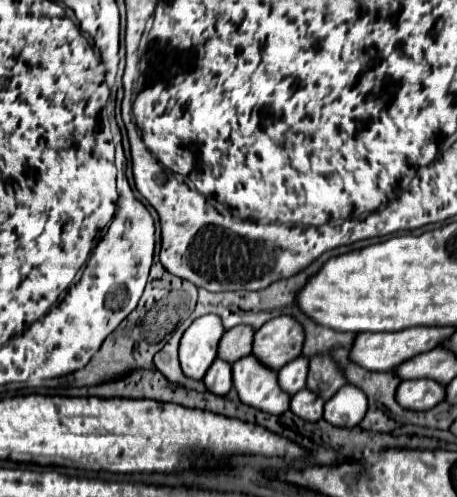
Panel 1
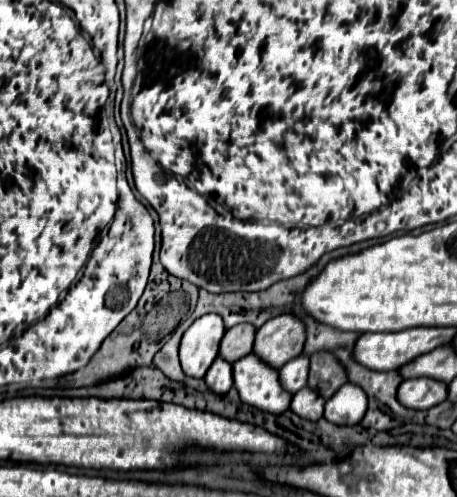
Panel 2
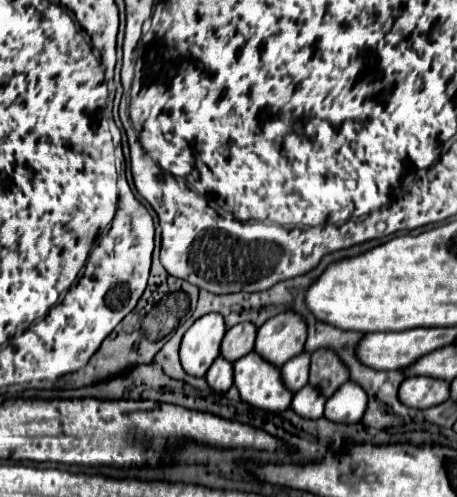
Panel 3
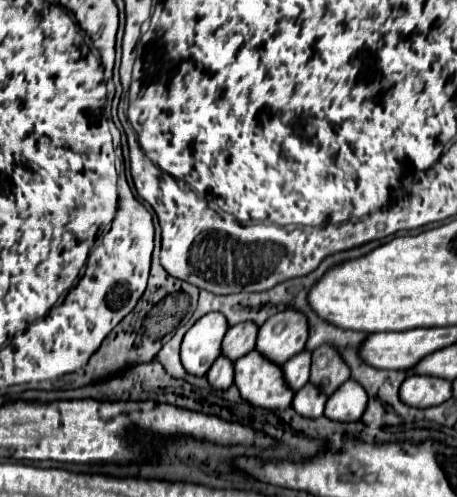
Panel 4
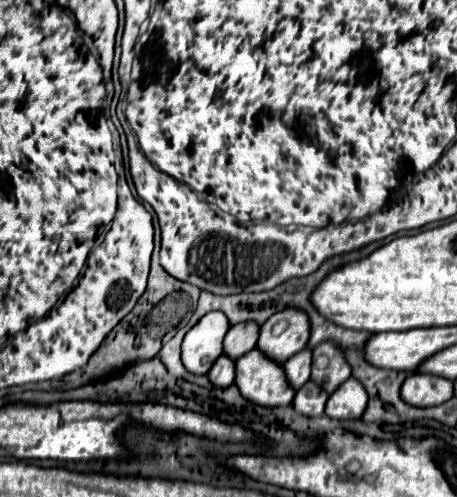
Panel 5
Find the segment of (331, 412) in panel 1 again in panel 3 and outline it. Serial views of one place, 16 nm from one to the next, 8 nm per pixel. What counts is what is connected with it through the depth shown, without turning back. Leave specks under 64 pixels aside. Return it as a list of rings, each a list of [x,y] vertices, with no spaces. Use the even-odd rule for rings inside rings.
[[[348,380],[344,382],[326,402],[324,416],[332,422],[360,422],[366,412],[366,392],[360,388],[360,384]]]

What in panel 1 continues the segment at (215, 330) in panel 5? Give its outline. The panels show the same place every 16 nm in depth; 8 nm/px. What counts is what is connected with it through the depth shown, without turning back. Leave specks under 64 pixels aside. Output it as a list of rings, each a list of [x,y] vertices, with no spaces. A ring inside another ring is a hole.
[[[206,314],[190,324],[180,342],[180,366],[186,376],[196,380],[204,378],[206,370],[218,356],[222,334],[224,326],[216,314]]]

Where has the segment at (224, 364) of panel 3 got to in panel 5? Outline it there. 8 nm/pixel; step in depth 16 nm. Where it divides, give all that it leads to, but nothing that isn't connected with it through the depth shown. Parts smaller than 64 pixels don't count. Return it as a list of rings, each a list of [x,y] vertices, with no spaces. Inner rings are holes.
[[[222,354],[222,356],[214,362],[212,370],[208,372],[210,382],[212,382],[216,388],[226,388],[226,386],[230,386],[230,384],[234,382],[234,368],[236,368],[234,360],[232,360],[230,356]]]

